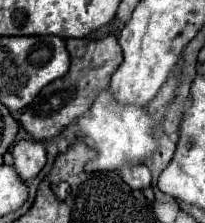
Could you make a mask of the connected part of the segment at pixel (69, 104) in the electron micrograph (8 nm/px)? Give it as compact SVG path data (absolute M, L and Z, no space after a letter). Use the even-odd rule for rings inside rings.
M107 35L103 39L67 39L65 41L67 51L71 55L71 67L65 73L65 77L55 79L53 83L45 85L41 93L25 107L25 111L19 117L19 125L35 139L51 139L59 135L67 125L71 125L79 115L87 111L91 101L95 99L93 95L99 93L99 89L109 85L111 73L117 69L121 63L121 47L117 45L113 35ZM85 101L85 109L83 109Z

